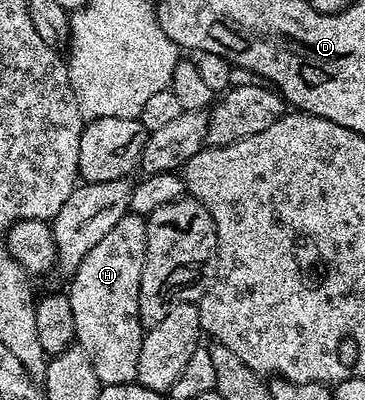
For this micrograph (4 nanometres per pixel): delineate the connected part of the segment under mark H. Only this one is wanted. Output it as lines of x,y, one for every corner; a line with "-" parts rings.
126,213
115,224
111,231
83,256
82,262
68,279
67,295
70,300
72,315
75,318
76,345
83,348
83,352
91,360
91,368
95,368
95,376
103,384
114,381
113,375
113,334
122,334
129,338
133,330
142,329
139,316
139,280
142,279
143,264
146,256
146,224
147,220
140,214

